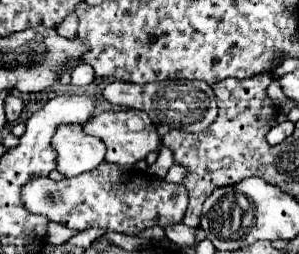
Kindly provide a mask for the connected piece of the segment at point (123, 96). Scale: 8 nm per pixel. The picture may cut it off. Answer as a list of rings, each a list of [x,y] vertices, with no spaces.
[[[111,82],[111,84],[105,86],[103,96],[117,106],[127,106],[127,108],[133,108],[133,110],[141,110],[141,86],[139,84]]]

